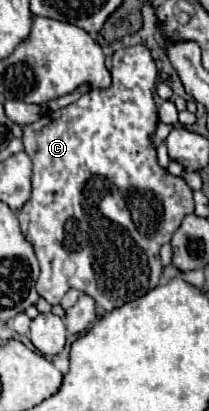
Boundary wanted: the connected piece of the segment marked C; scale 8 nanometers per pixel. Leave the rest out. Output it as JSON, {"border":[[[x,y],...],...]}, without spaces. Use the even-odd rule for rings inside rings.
{"border":[[[143,45],[123,47],[123,49],[115,51],[111,75],[113,75],[113,83],[109,89],[93,89],[93,91],[81,95],[71,105],[57,109],[57,111],[49,111],[45,115],[41,115],[39,121],[23,127],[23,141],[27,141],[27,153],[33,161],[33,193],[31,193],[31,199],[25,203],[25,207],[17,213],[17,219],[21,225],[21,233],[25,235],[25,239],[29,239],[29,243],[33,243],[33,253],[37,255],[37,261],[41,267],[41,273],[37,279],[37,293],[41,297],[45,297],[51,305],[59,305],[61,297],[69,291],[69,287],[75,287],[75,289],[91,295],[103,311],[113,311],[113,309],[149,293],[151,289],[155,289],[159,285],[159,277],[163,271],[163,265],[159,259],[161,245],[169,243],[173,233],[181,225],[183,217],[193,213],[193,189],[187,185],[187,181],[181,175],[175,177],[157,163],[157,151],[151,143],[151,135],[159,123],[157,105],[153,101],[153,85],[155,85],[155,77],[157,77],[157,67],[155,67],[151,53]]]}

